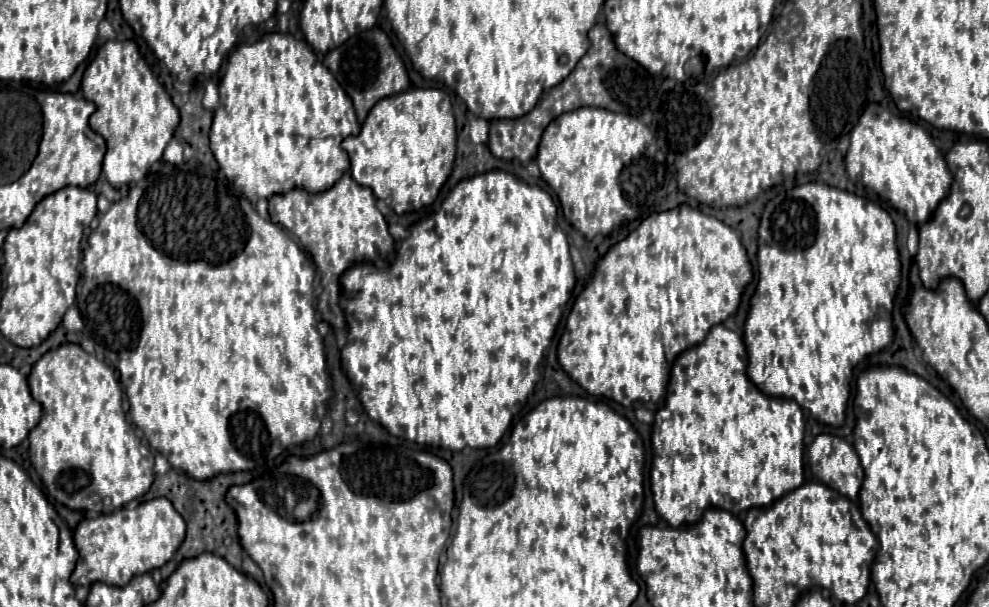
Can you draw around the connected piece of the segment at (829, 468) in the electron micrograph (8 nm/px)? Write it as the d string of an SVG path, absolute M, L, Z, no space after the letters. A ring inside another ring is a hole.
M820 434L808 446L808 460L814 476L828 488L842 492L850 500L858 500L858 492L864 482L864 468L860 466L854 448L830 434Z

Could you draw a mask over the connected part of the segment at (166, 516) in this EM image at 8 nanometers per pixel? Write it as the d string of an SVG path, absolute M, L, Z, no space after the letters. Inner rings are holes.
M154 498L138 504L132 510L120 508L112 514L100 514L98 518L84 520L74 530L74 544L80 556L70 576L70 582L74 586L92 586L94 582L126 586L132 576L146 574L170 562L184 538L186 522L166 498Z

